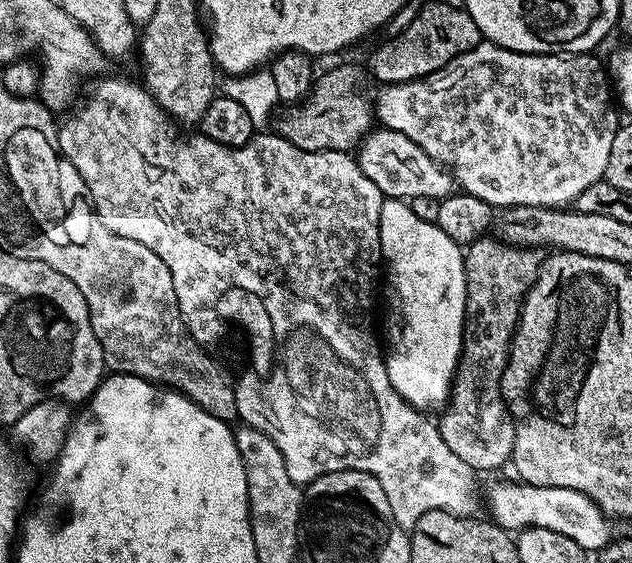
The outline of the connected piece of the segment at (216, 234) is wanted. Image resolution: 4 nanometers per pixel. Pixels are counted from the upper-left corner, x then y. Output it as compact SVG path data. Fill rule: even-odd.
M102 77L98 78L100 81L92 87L91 94L84 99L83 106L79 110L76 108L70 114L72 117L64 125L62 122L58 126L59 150L71 160L73 167L81 175L86 196L95 214L101 219L101 223L105 223L109 231L125 239L137 239L137 243L145 243L145 247L149 247L149 251L153 251L153 255L157 255L157 259L161 259L161 263L169 267L169 275L173 275L173 291L177 295L179 310L185 319L187 330L197 342L205 339L205 329L217 327L219 323L230 329L233 323L233 331L235 331L235 323L275 323L271 331L263 331L261 335L263 339L261 353L255 355L249 362L249 367L240 375L239 381L234 382L237 403L243 401L242 413L247 413L247 405L251 405L252 399L259 401L259 397L263 397L263 401L271 401L271 385L279 389L279 405L283 405L283 389L287 389L287 385L295 381L295 393L287 389L287 401L295 401L295 405L291 405L291 413L295 413L295 417L291 417L291 413L287 413L287 417L283 417L283 413L279 413L279 417L271 417L271 409L255 409L255 421L259 421L259 425L275 425L275 421L283 421L283 425L291 421L291 425L295 425L295 421L299 421L299 413L303 413L303 421L307 421L307 417L311 417L311 421L319 421L319 417L327 417L327 421L335 421L335 425L331 425L331 429L335 429L331 437L339 437L339 441L331 441L327 449L323 449L323 445L315 449L315 445L303 445L303 437L299 437L295 429L287 429L287 433L279 429L279 433L275 433L273 443L277 443L277 447L283 445L283 449L287 449L284 459L289 471L289 479L293 479L293 483L297 486L306 487L313 479L333 471L349 471L350 469L365 471L373 475L377 483L381 483L381 487L385 487L385 495L389 495L389 507L393 507L393 515L397 523L402 529L408 531L414 530L421 515L434 509L444 509L459 517L475 517L478 514L479 501L481 505L481 493L479 495L475 490L476 470L471 469L469 463L465 463L465 459L457 459L457 455L449 451L445 439L441 439L438 424L427 418L430 416L414 409L401 395L397 395L393 383L389 383L385 353L381 348L380 338L379 341L375 338L375 329L371 326L371 308L375 305L375 280L378 277L380 280L381 262L383 261L379 224L381 223L381 207L385 198L383 192L377 187L377 183L373 183L373 179L369 179L369 175L361 171L358 160L350 152L301 151L301 147L293 147L293 143L280 137L275 131L256 132L247 145L236 149L225 147L221 143L213 143L213 139L202 135L194 135L195 137L186 141L185 138L175 134L176 126L172 124L162 107L151 98L150 93L142 84L134 85L133 82L126 81L123 77ZM267 337L271 339L271 345L267 345L265 341Z

